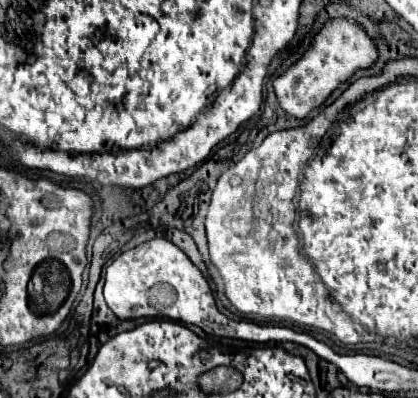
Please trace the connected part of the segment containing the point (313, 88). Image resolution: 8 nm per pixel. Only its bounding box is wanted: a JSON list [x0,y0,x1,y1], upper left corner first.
[273,19,377,119]

